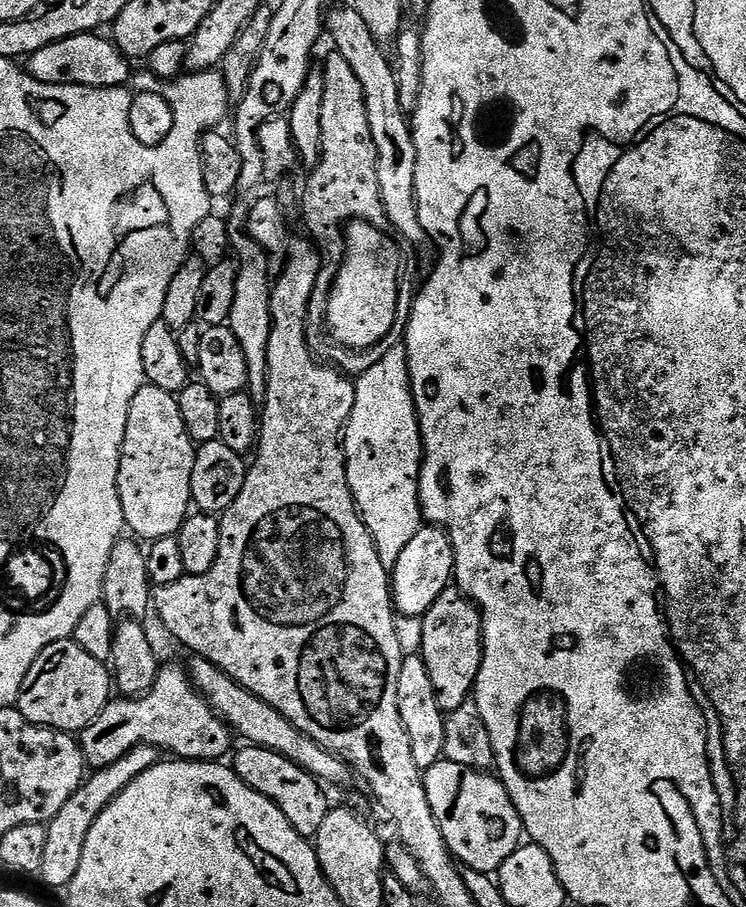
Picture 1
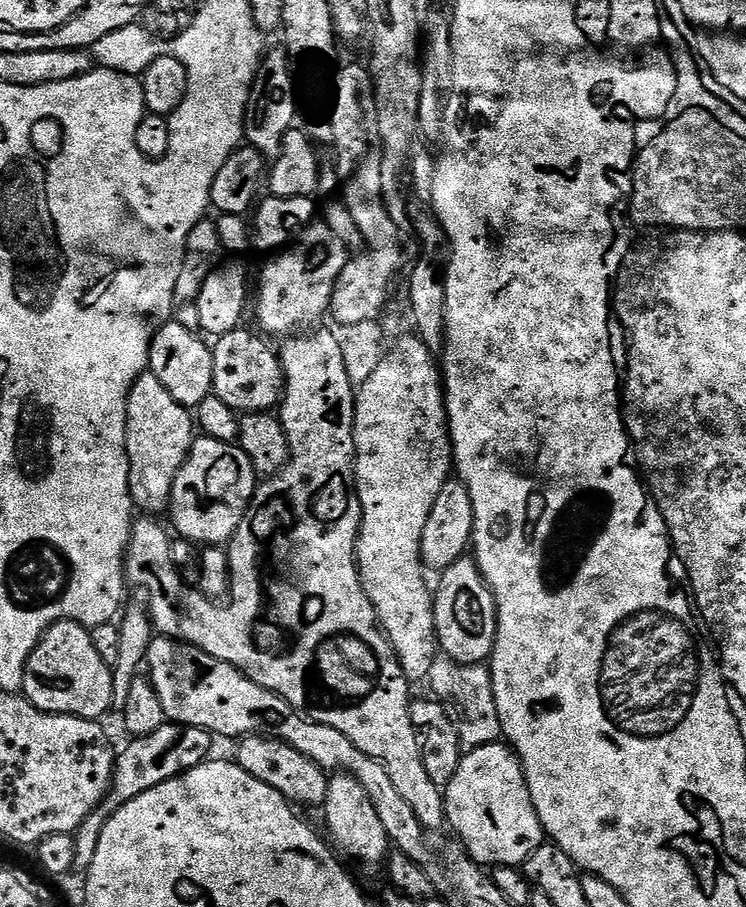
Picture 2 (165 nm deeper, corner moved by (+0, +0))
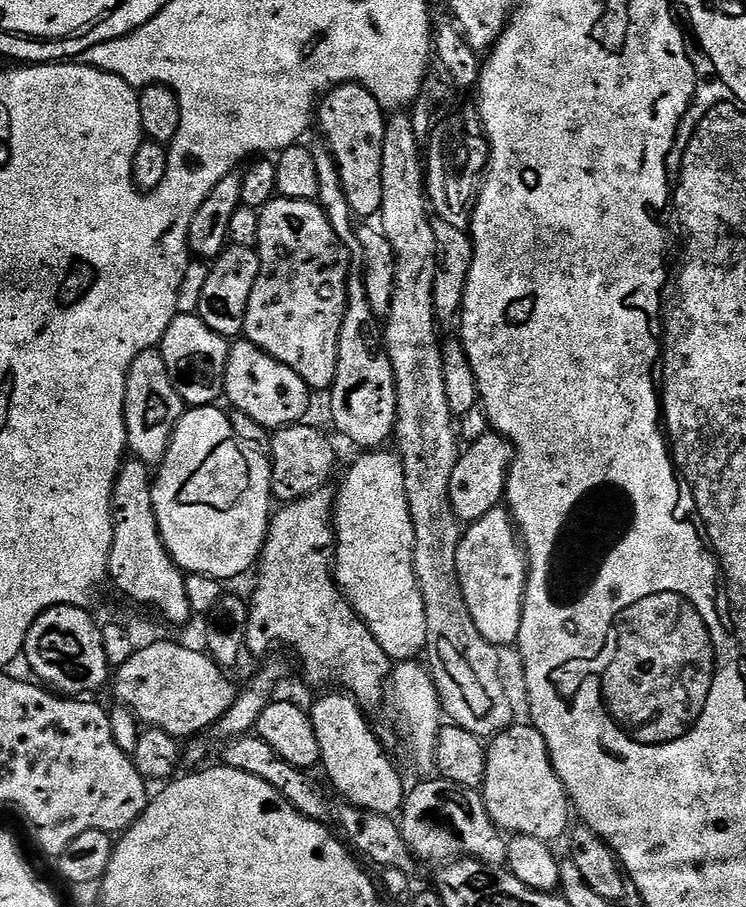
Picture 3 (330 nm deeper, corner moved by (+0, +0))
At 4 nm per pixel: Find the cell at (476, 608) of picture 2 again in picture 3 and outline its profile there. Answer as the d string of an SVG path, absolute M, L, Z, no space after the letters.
M507 507L490 510L490 514L463 529L456 569L466 610L470 610L470 618L474 620L478 634L497 648L515 645L522 626L528 558Z

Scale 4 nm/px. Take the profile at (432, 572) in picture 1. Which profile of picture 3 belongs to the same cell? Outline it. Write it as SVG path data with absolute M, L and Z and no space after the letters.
M495 434L473 440L467 447L460 453L454 474L450 474L450 506L464 526L490 514L490 510L501 507L513 454L512 445L504 437Z

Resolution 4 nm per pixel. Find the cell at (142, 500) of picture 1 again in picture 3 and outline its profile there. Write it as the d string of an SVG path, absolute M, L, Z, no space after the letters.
M158 350L138 354L126 378L124 403L124 425L131 455L146 465L159 465L170 446L176 424L185 411L184 399L178 394L178 390L174 390L174 382L170 382L162 354Z

